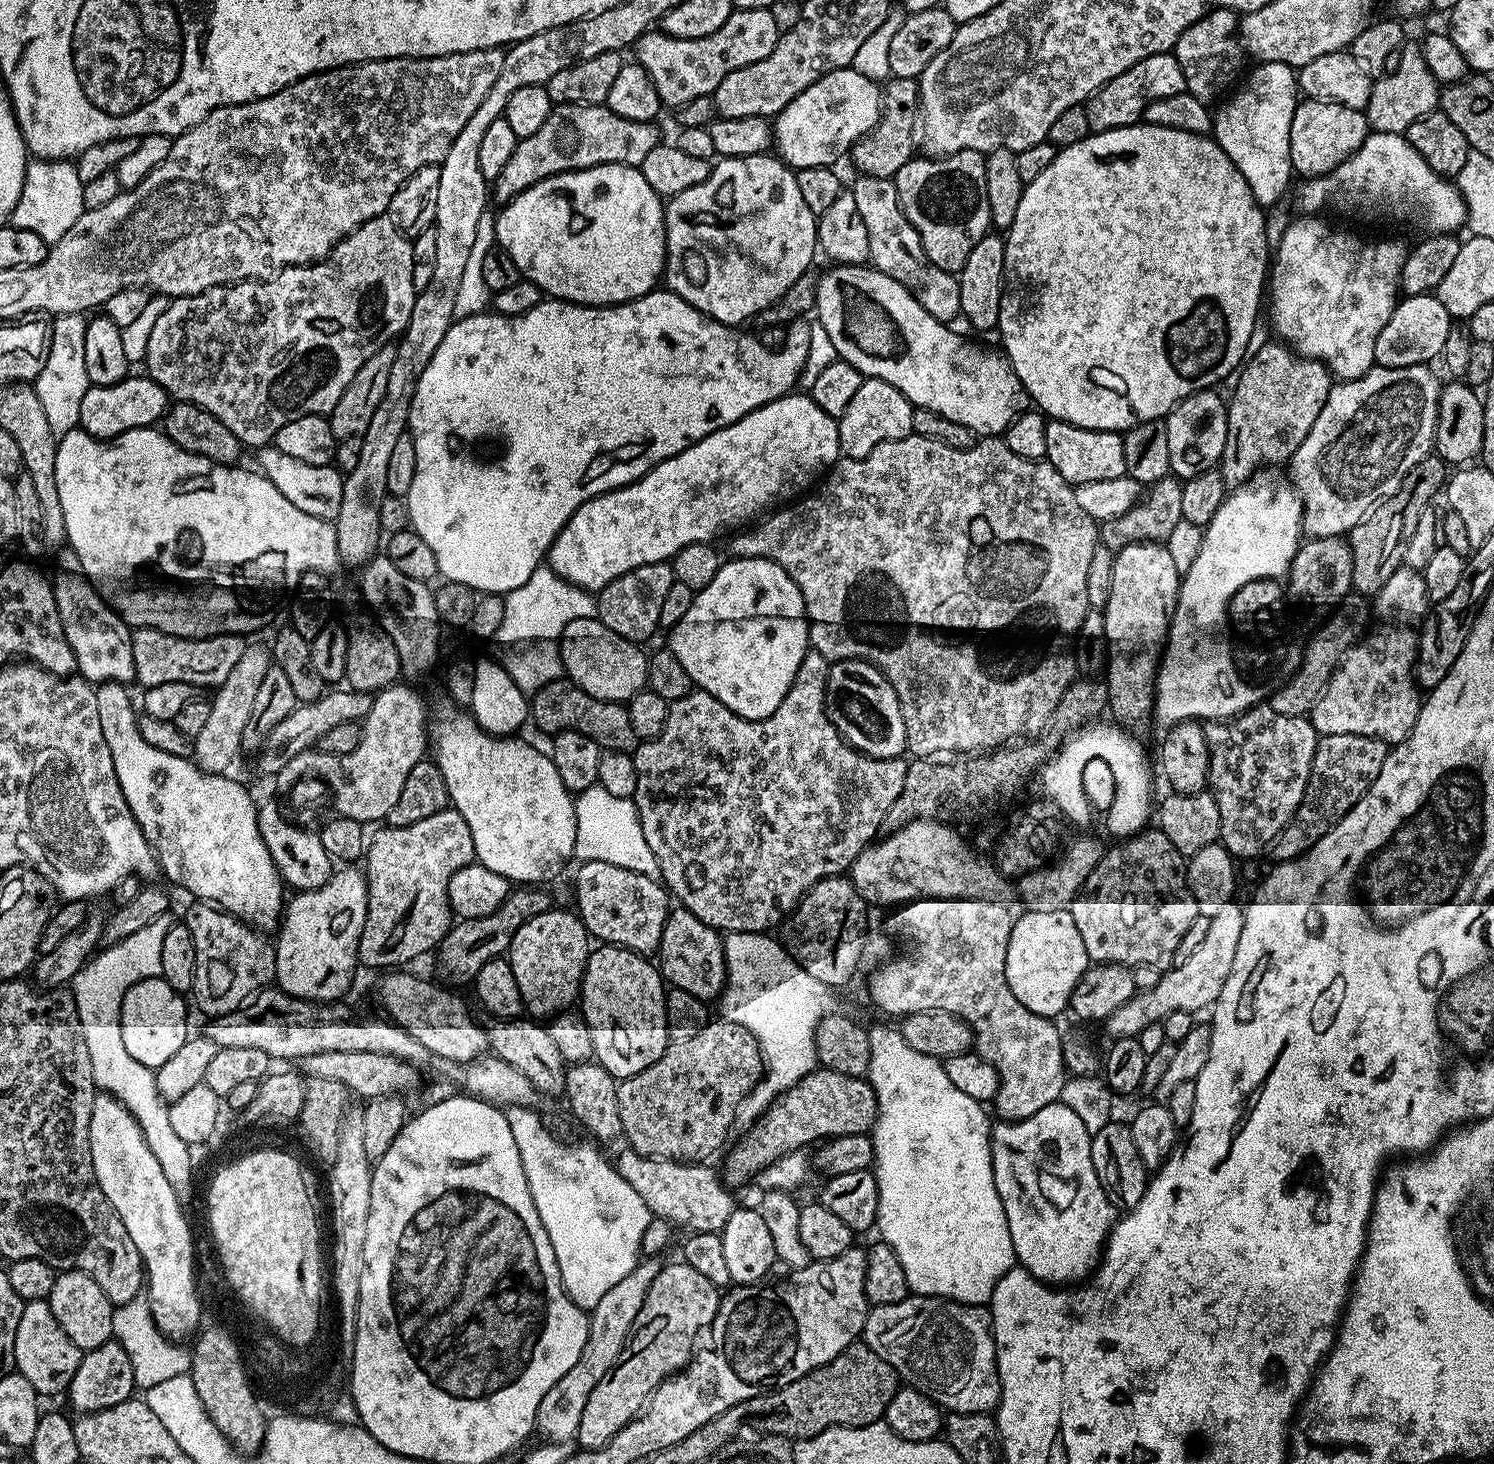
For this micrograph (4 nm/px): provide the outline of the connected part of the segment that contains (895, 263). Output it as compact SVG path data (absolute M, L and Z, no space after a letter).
M863 174L855 177L857 180L850 184L850 191L854 194L854 203L858 205L858 211L862 213L862 222L866 226L866 234L870 234L870 264L871 267L877 268L882 274L894 278L894 282L902 282L906 290L920 305L934 318L945 322L952 322L960 316L960 282L953 273L946 270L938 270L934 262L926 254L922 246L922 238L918 238L918 230L906 218L906 214L900 205L900 189L895 179L887 180L877 176L865 176Z

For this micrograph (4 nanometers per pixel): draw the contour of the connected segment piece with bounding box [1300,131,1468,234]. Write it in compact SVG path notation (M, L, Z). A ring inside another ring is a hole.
M1369 131L1368 136L1334 170L1330 170L1321 176L1314 176L1303 181L1300 188L1300 208L1304 214L1320 214L1323 208L1333 208L1336 212L1361 212L1364 216L1385 216L1388 220L1397 220L1400 224L1409 224L1417 228L1420 234L1456 234L1459 228L1465 227L1468 218L1468 208L1459 188L1449 177L1440 176L1410 146L1407 135L1398 132L1374 132Z

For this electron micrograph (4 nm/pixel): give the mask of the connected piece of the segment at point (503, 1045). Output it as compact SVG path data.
M532 1018L493 1019L491 1023L492 1025L489 1023L486 1028L491 1055L496 1056L502 1062L510 1062L510 1066L514 1066L514 1070L526 1074L526 1078L530 1078L530 1082L541 1097L563 1097L564 1087L568 1081L569 1065L564 1063L558 1046L550 1039L547 1027Z

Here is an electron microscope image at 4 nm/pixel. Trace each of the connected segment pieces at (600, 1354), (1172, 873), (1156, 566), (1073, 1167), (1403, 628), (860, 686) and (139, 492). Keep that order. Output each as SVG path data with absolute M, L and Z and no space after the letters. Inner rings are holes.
M641 1259L631 1274L617 1282L611 1290L602 1294L598 1306L590 1310L588 1318L588 1337L586 1346L582 1346L582 1354L550 1390L542 1398L536 1415L535 1431L544 1435L545 1441L554 1443L564 1442L567 1439L575 1440L576 1431L582 1422L582 1410L586 1410L586 1401L590 1398L590 1390L610 1374L614 1362L618 1362L618 1354L628 1341L628 1335L632 1333L634 1318L638 1318L638 1310L642 1310L642 1302L646 1302L646 1294L650 1290L650 1282L660 1273L661 1261Z
M1156 826L1121 839L1117 844L1120 844L1117 848L1112 848L1109 852L1107 849L1101 855L1100 861L1072 901L1070 911L1074 926L1078 926L1078 934L1082 934L1082 943L1086 945L1086 954L1092 964L1123 964L1131 969L1152 966L1167 970L1176 964L1178 942L1182 942L1186 930L1194 926L1200 915L1194 894L1188 885L1186 857Z
M1160 542L1131 544L1114 555L1114 575L1110 577L1110 598L1103 608L1106 618L1104 643L1108 646L1106 657L1106 683L1108 686L1108 708L1121 725L1132 726L1139 720L1149 719L1154 708L1154 689L1156 671L1164 655L1164 646L1168 639L1168 628L1172 624L1172 615L1178 602L1180 573L1174 566L1170 552Z
M1057 1102L1025 1120L997 1123L992 1130L992 1165L994 1184L1006 1210L1019 1267L1053 1286L1076 1286L1087 1281L1102 1259L1118 1211L1094 1170L1092 1136L1086 1126L1082 1126L1078 1114L1074 1114L1070 1106Z
M1399 567L1376 593L1374 601L1377 614L1388 624L1374 629L1365 640L1357 639L1344 653L1313 705L1310 719L1320 736L1373 736L1395 746L1408 737L1410 730L1414 730L1422 703L1414 669L1418 651L1417 626L1423 625L1430 611L1423 571Z
M849 658L835 661L829 667L828 685L824 691L824 709L829 720L838 730L840 737L851 748L857 748L863 756L869 756L875 760L885 760L905 755L908 739L906 738L906 726L902 718L898 694L894 694L894 686L890 686L887 678L869 660Z
M79 427L70 430L68 434L58 440L58 458L54 462L54 478L58 478L58 494L62 501L62 515L66 517L66 541L67 547L74 553L80 563L80 571L96 585L101 596L119 612L125 624L135 626L136 628L157 628L163 632L169 632L172 636L218 636L221 634L249 634L255 628L264 628L276 615L280 612L280 607L285 607L286 601L296 591L296 587L300 584L300 579L308 572L323 572L332 574L336 567L341 567L342 561L338 554L338 538L336 537L335 527L329 521L322 518L314 518L314 514L306 514L306 510L298 510L298 506L294 506L294 502L289 502L285 496L279 492L278 486L274 486L274 482L270 482L259 471L247 472L241 466L229 466L227 464L215 464L210 462L210 458L202 458L198 454L190 454L186 450L182 450L177 444L164 435L159 427L151 428L135 428L129 432L124 432L121 436L115 436L112 440L95 440L89 432L81 430Z

